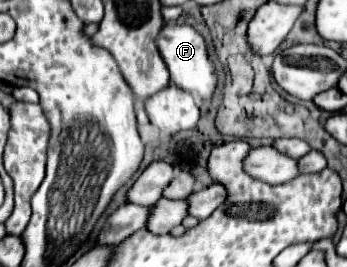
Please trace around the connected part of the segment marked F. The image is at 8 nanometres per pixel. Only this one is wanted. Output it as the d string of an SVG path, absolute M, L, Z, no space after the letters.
M166 24L162 32L158 34L158 50L170 70L170 82L178 88L190 92L198 102L210 102L214 98L216 86L218 86L218 72L214 62L210 60L206 40L200 32L196 32L192 26L184 24Z

